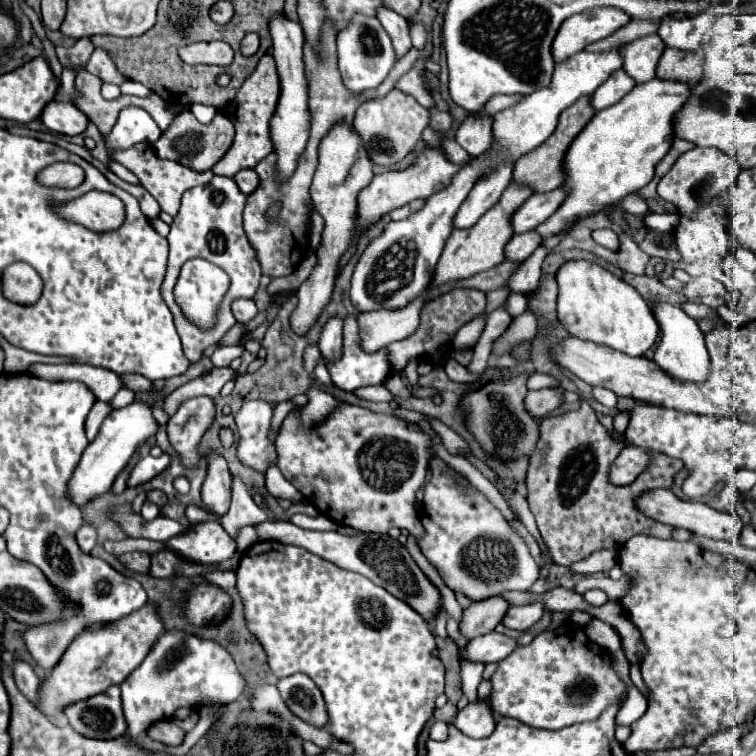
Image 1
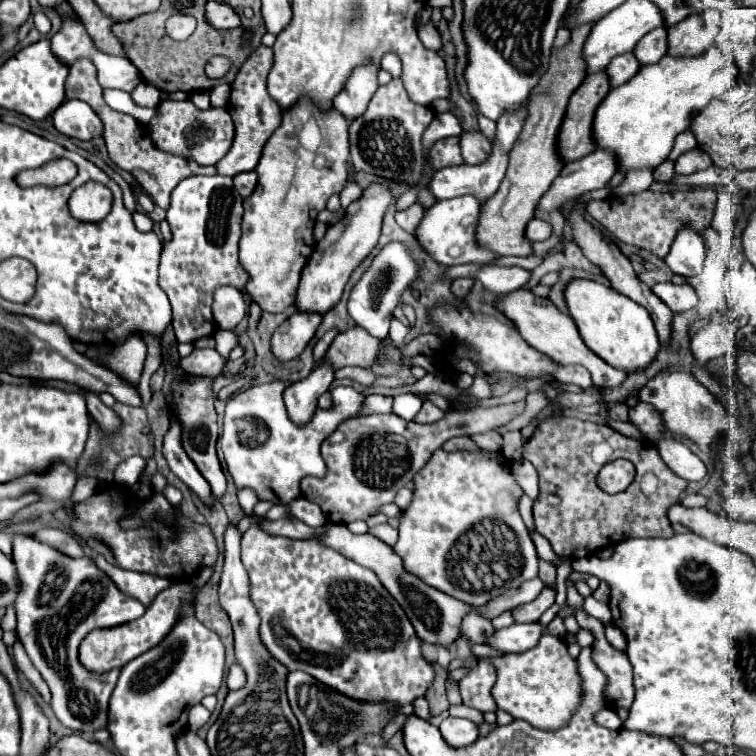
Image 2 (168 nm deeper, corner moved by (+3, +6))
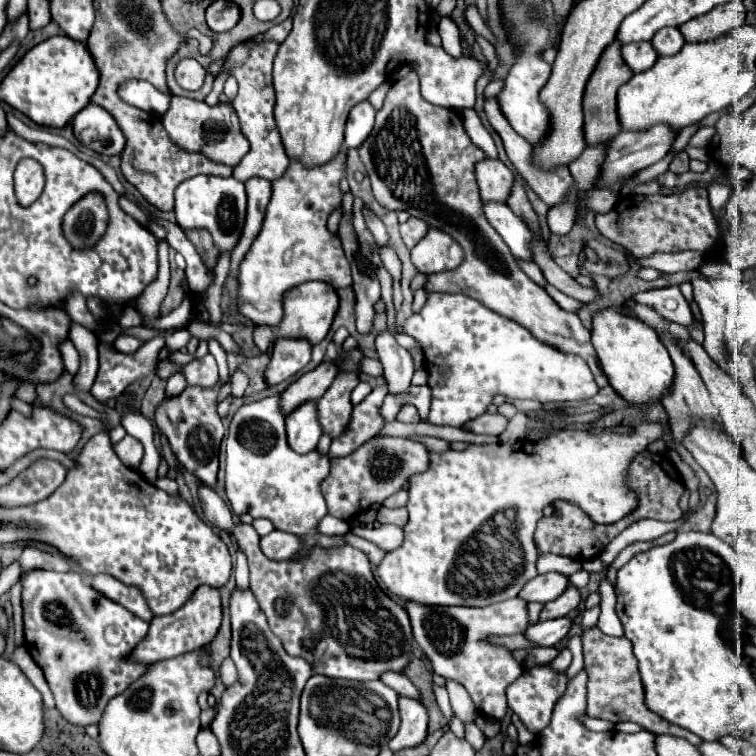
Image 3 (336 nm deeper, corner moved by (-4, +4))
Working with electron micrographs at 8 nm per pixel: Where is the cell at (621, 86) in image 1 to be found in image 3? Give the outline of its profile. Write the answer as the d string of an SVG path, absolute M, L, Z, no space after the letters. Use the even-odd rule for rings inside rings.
M647 42L647 44L627 44L627 48L623 48L621 52L623 52L623 60L629 64L629 68L635 74L651 68L657 60L657 52L651 46L651 42Z

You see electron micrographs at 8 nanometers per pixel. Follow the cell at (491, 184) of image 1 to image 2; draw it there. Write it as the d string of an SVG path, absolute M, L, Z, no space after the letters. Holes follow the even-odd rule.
M474 196L452 198L446 204L436 202L432 208L426 210L416 230L416 238L420 246L428 250L434 260L446 266L456 266L456 264L466 264L466 262L490 262L496 258L496 254L490 254L488 250L480 250L480 246L474 240L478 212L480 212L480 202Z

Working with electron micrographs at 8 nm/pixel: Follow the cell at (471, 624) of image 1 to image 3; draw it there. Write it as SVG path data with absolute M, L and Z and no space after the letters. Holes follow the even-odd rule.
M547 572L547 574L539 574L533 580L529 580L525 584L525 588L519 592L519 596L527 602L551 602L557 596L561 596L561 592L569 586L569 578L565 574L559 572Z

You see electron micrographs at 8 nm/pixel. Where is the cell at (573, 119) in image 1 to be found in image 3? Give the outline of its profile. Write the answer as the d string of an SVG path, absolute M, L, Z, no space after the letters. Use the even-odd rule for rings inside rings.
M615 40L603 50L587 86L585 86L585 96L583 96L583 112L585 112L585 140L587 144L601 144L603 140L613 140L621 132L619 116L617 116L617 90L621 84L625 84L633 76L631 68L623 62L621 48L615 44Z

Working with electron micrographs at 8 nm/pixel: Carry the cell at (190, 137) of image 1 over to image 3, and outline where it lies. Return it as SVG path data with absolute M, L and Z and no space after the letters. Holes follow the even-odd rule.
M173 96L169 110L161 116L161 124L165 126L169 138L183 150L203 152L211 160L227 166L237 166L241 158L249 152L249 142L239 130L239 118L231 104L219 102L215 106L209 106L207 102ZM223 132L225 132L225 138L223 138Z

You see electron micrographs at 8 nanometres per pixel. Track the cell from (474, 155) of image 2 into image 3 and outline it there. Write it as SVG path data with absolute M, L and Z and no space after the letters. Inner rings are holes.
M481 160L475 174L483 202L507 202L513 188L513 174L501 160Z

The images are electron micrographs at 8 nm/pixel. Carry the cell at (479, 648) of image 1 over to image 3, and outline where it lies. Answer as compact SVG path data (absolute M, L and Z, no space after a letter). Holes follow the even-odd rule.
M555 618L555 620L545 620L545 622L537 622L533 626L529 626L527 630L527 638L539 646L555 646L559 644L563 638L567 638L569 630L571 630L573 620L571 618Z

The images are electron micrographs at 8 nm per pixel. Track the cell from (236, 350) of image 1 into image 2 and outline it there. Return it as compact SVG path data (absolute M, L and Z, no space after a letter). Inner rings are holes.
M194 348L194 352L186 358L182 358L182 368L188 372L188 374L194 374L194 376L220 376L222 370L226 366L226 360L224 356L218 352L218 350L198 350Z

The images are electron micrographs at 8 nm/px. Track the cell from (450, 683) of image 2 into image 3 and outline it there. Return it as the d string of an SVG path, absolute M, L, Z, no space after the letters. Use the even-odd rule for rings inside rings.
M467 724L467 726L465 726L465 738L467 738L467 742L469 742L469 744L473 744L475 752L479 752L479 750L483 748L485 740L487 740L475 724Z

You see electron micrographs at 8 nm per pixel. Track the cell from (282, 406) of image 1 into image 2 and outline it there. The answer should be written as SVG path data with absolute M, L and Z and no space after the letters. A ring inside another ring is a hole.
M322 362L306 380L294 382L284 390L284 402L294 422L308 422L316 410L316 400L324 394L334 380L334 368L330 362Z

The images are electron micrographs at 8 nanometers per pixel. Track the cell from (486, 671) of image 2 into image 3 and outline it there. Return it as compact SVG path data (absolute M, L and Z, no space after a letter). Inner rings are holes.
M511 598L507 602L497 602L485 608L431 608L407 602L407 614L411 618L415 642L429 658L433 672L443 676L445 680L455 680L463 684L477 712L501 722L503 706L507 704L505 690L525 672L525 668L513 658L513 650L491 644L489 638L525 634L525 630L531 626L527 616L527 602L521 598Z

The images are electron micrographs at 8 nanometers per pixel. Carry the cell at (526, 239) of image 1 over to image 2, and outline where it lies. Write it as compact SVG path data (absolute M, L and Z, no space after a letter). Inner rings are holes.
M532 218L532 220L528 222L528 226L526 226L526 234L524 234L524 236L526 236L530 242L538 242L538 240L550 238L550 234L552 234L552 228L550 228L548 222L538 220L538 218Z

